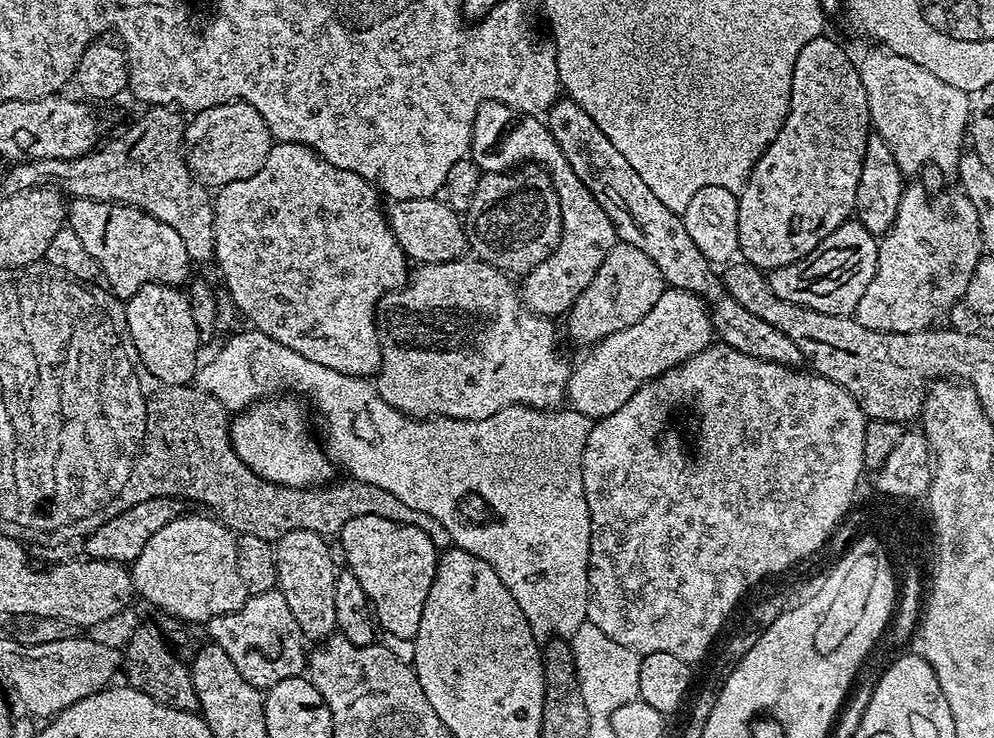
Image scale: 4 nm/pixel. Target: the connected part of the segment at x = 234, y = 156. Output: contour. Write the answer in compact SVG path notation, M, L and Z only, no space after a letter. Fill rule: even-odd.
M243 102L219 104L195 113L185 129L184 142L188 169L196 173L201 184L212 190L258 174L274 143L262 114Z

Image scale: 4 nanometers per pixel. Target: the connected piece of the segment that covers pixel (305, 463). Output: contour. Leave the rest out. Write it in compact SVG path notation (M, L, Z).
M267 398L253 402L231 421L232 445L238 458L266 482L287 488L318 488L333 479L334 460L312 437L304 408L296 400Z

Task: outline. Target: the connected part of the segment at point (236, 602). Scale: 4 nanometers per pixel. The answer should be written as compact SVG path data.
M185 514L162 526L146 542L142 554L133 561L130 571L133 589L139 597L141 595L146 598L152 604L151 607L186 621L206 624L215 617L241 609L249 597L246 586L239 577L236 536L212 516L208 518L198 514Z

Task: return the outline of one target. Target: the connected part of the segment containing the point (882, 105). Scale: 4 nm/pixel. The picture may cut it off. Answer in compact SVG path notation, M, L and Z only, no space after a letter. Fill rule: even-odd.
M887 50L876 51L880 52L868 52L858 60L862 90L866 90L868 118L875 135L881 136L886 146L890 146L890 154L894 154L894 162L898 162L901 172L911 174L933 164L951 173L966 151L966 133L972 115L969 93L958 90L958 86L950 86L950 82L942 82L942 78L930 74L930 70L918 66L918 62L910 62L910 58L902 58Z

